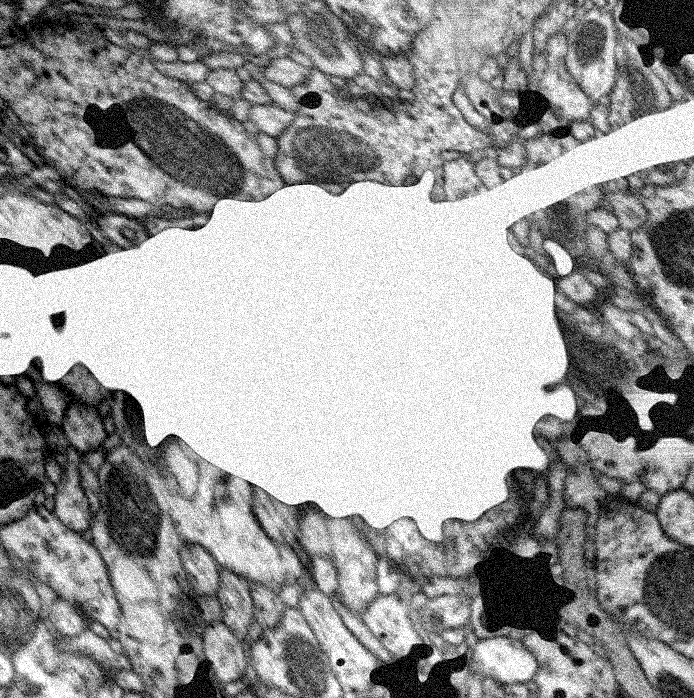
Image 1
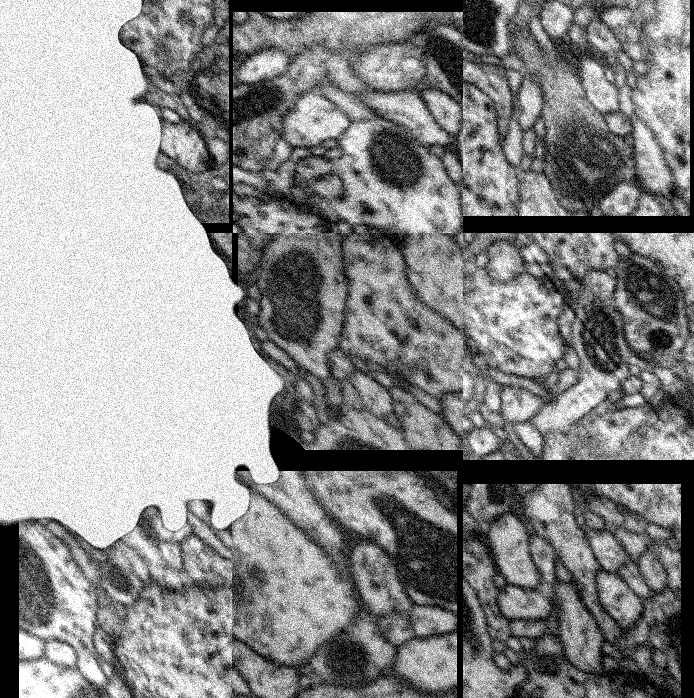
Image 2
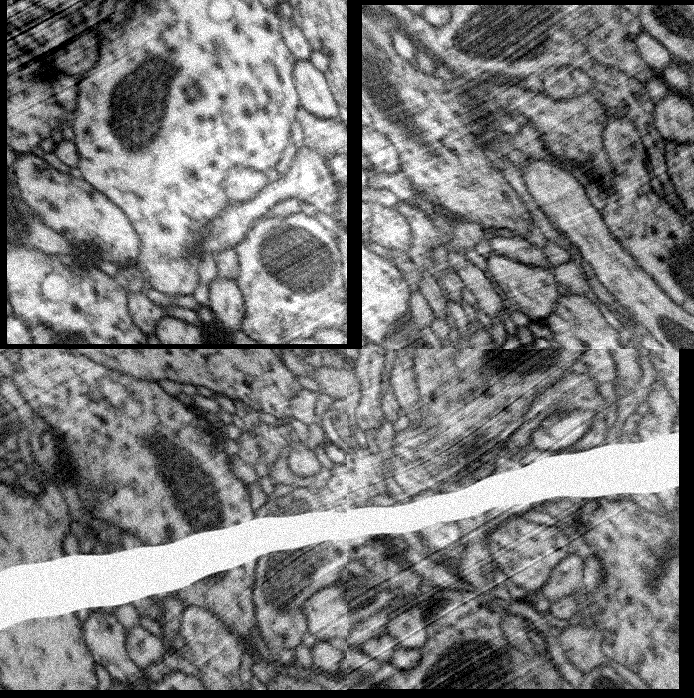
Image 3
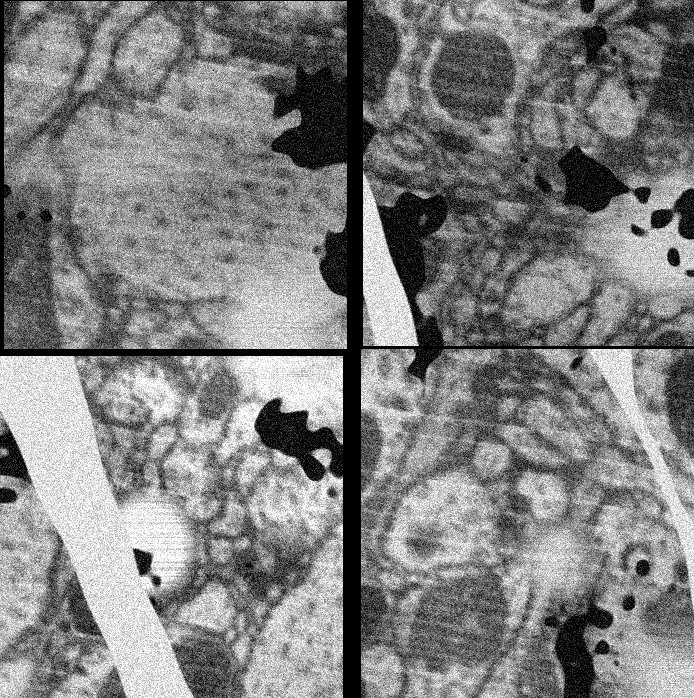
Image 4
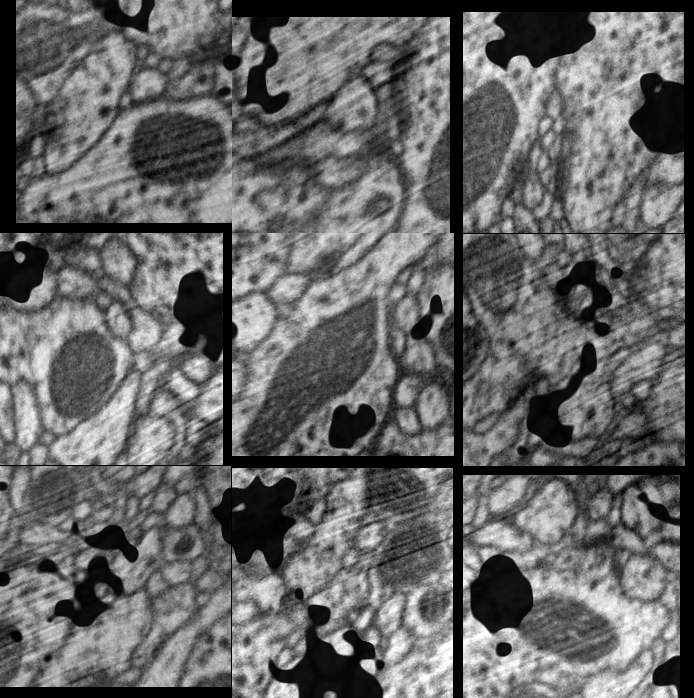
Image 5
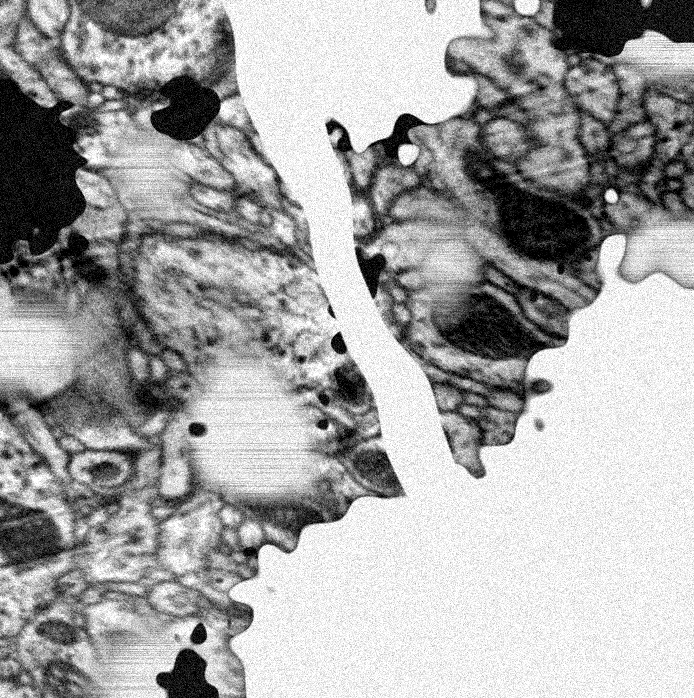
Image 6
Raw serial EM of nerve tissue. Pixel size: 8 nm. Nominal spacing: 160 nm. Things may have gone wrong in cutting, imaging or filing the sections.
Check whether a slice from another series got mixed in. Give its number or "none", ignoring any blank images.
4

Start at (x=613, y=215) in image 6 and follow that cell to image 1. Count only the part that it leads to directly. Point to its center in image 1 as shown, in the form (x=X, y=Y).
(x=84, y=430)

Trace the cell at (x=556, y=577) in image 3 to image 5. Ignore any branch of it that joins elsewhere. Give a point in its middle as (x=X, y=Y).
(x=506, y=538)

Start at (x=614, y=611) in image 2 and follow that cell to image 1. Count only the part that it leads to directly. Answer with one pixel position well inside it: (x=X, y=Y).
(x=389, y=617)

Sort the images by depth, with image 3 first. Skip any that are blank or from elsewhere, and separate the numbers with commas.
3, 5, 1, 6, 2

